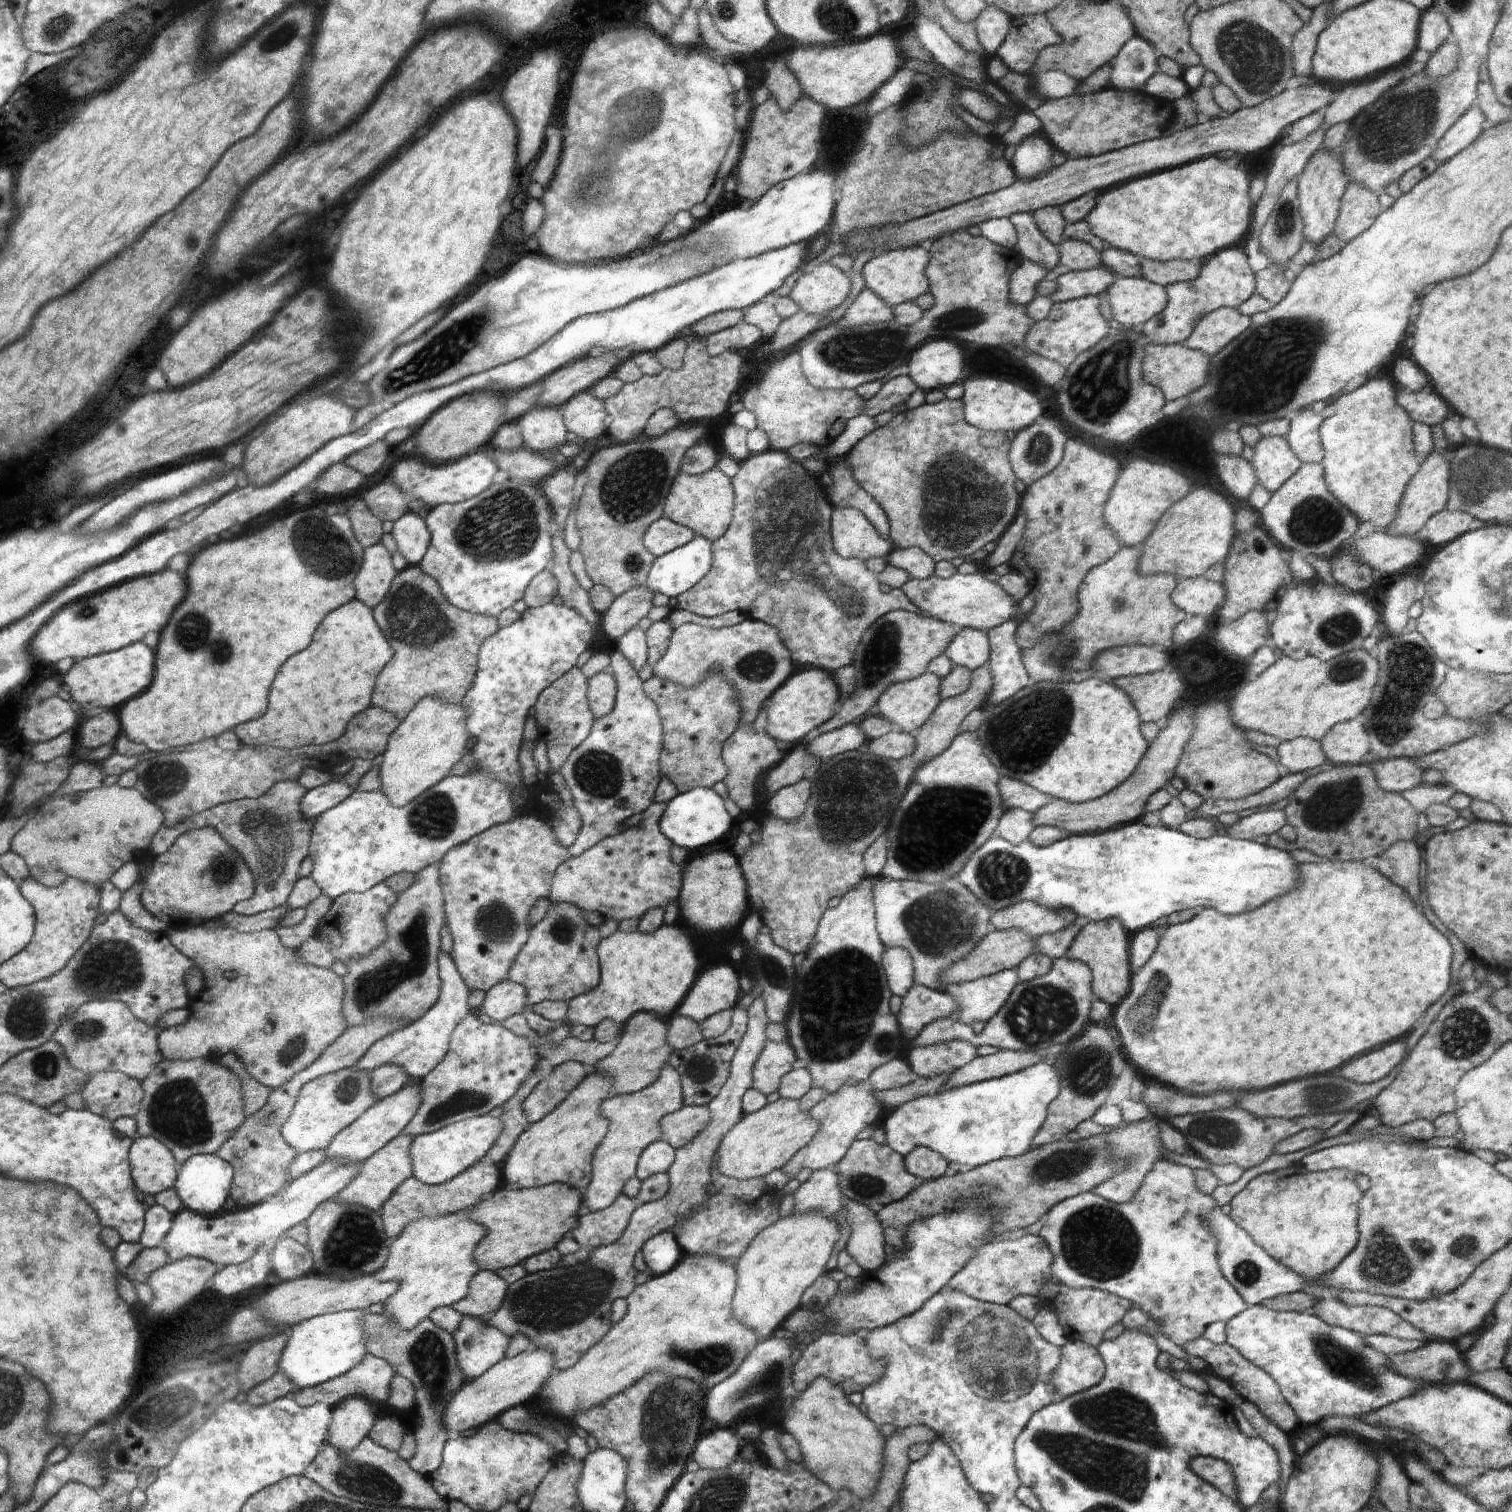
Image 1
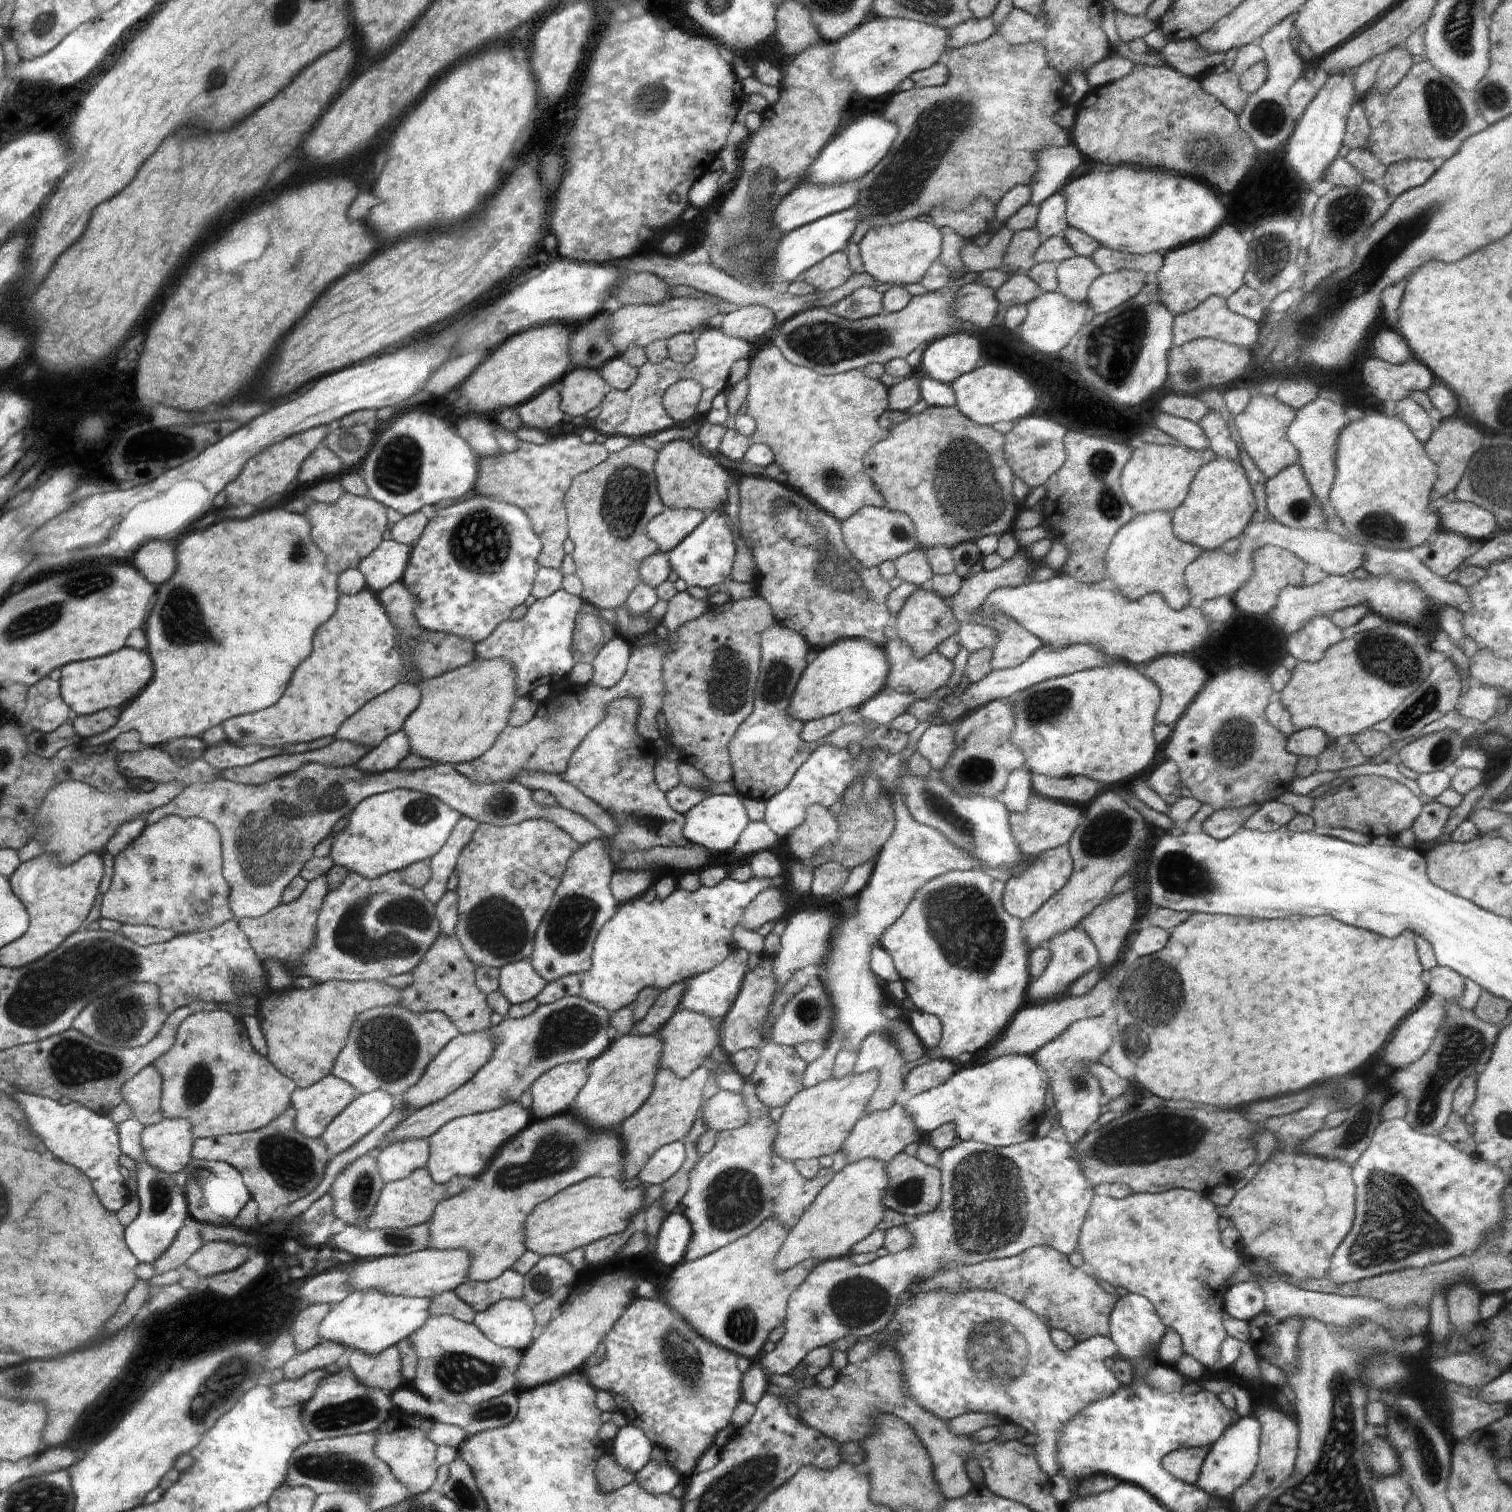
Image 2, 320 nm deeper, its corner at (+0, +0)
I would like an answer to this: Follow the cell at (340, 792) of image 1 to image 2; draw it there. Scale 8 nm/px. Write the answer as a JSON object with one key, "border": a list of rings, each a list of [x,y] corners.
{"border":[[[400,729],[372,747],[358,760],[356,766],[367,773],[384,772],[398,767],[410,753],[412,750],[409,736],[406,731]]]}

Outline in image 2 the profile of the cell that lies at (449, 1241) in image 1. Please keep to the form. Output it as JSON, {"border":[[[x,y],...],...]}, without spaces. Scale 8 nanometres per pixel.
{"border":[[[572,1113],[551,1116],[550,1119],[537,1119],[528,1124],[502,1151],[491,1160],[490,1166],[482,1175],[468,1182],[464,1190],[451,1199],[443,1200],[436,1207],[430,1220],[431,1246],[428,1249],[464,1249],[471,1253],[472,1262],[468,1271],[469,1280],[489,1281],[498,1279],[504,1271],[514,1267],[520,1256],[527,1251],[525,1224],[531,1212],[550,1199],[558,1191],[563,1191],[574,1183],[598,1176],[623,1176],[625,1140],[618,1130],[604,1132],[593,1129]]]}

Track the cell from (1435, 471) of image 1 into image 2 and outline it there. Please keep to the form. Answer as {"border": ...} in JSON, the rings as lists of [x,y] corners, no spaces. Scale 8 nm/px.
{"border":[[[1456,414],[1438,422],[1438,428],[1423,443],[1430,460],[1433,460],[1437,466],[1437,479],[1431,492],[1431,501],[1455,490],[1462,478],[1463,472],[1468,466],[1468,461],[1480,446],[1482,446],[1482,438],[1484,438],[1484,434],[1480,432],[1478,426],[1468,424],[1464,418]]]}

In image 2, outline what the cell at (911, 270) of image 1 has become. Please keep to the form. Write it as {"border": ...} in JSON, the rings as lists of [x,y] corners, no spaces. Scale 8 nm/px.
{"border":[[[910,219],[870,229],[858,246],[864,270],[878,282],[891,285],[914,284],[920,282],[928,267],[938,260],[940,250],[943,250],[943,235],[932,223]]]}

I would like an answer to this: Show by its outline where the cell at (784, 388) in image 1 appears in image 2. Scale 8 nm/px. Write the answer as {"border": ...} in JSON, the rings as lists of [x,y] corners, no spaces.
{"border":[[[774,344],[764,346],[751,356],[745,378],[749,384],[747,413],[755,420],[755,429],[747,438],[748,442],[750,445],[764,443],[772,449],[776,464],[788,474],[786,484],[790,488],[803,492],[838,520],[846,520],[862,507],[886,507],[883,493],[863,468],[864,455],[889,435],[889,430],[878,426],[880,414],[889,409],[888,390],[882,382],[876,382],[863,369],[828,376],[792,364]]]}

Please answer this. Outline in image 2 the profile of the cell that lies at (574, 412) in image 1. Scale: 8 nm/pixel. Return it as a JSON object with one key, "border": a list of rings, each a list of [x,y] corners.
{"border":[[[578,366],[568,371],[559,385],[563,395],[562,409],[570,418],[582,416],[601,404],[612,389],[599,369]]]}

